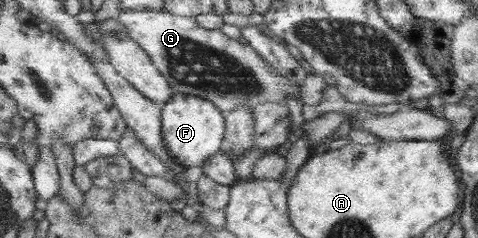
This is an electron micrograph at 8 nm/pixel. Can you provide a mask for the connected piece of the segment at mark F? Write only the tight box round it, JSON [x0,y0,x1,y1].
[162,92,226,169]

